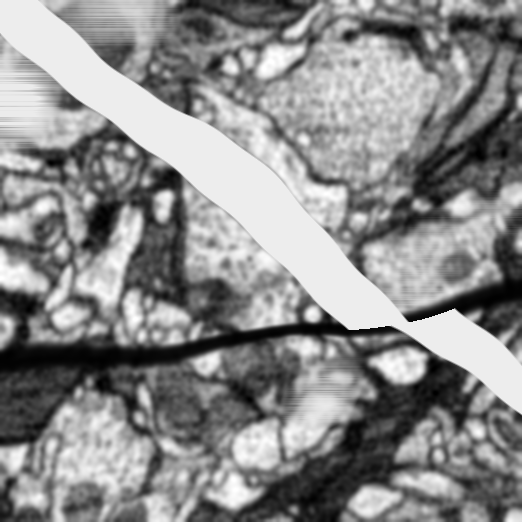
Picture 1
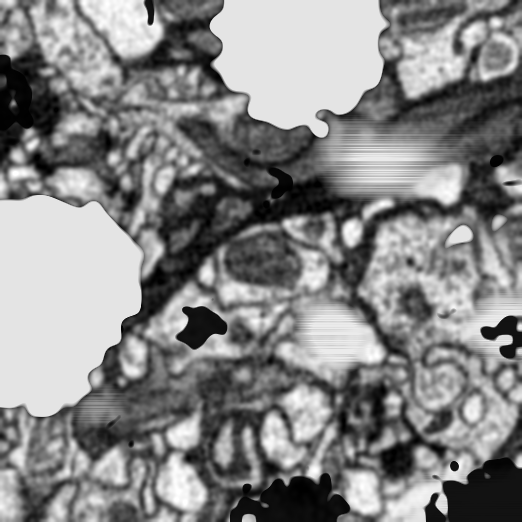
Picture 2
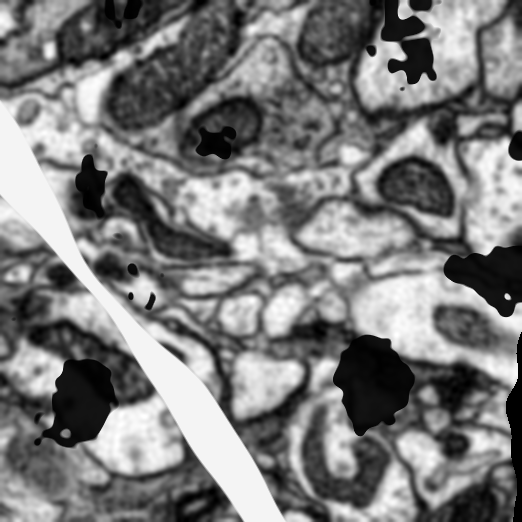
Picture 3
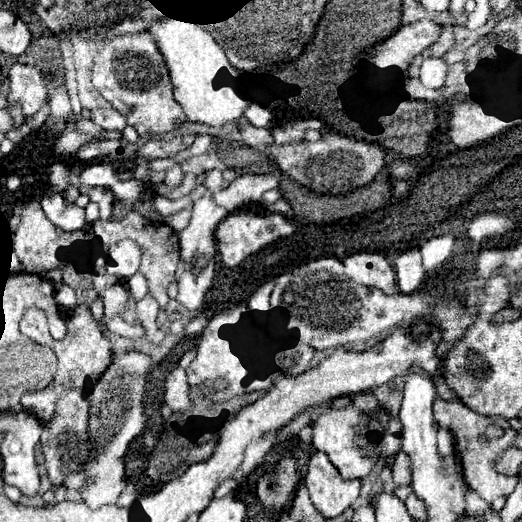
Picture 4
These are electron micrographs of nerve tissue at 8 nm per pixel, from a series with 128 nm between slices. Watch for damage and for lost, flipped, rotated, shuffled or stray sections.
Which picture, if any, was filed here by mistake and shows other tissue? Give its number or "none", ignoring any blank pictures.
3

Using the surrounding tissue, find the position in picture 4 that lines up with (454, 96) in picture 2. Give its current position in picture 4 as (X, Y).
(512, 142)

